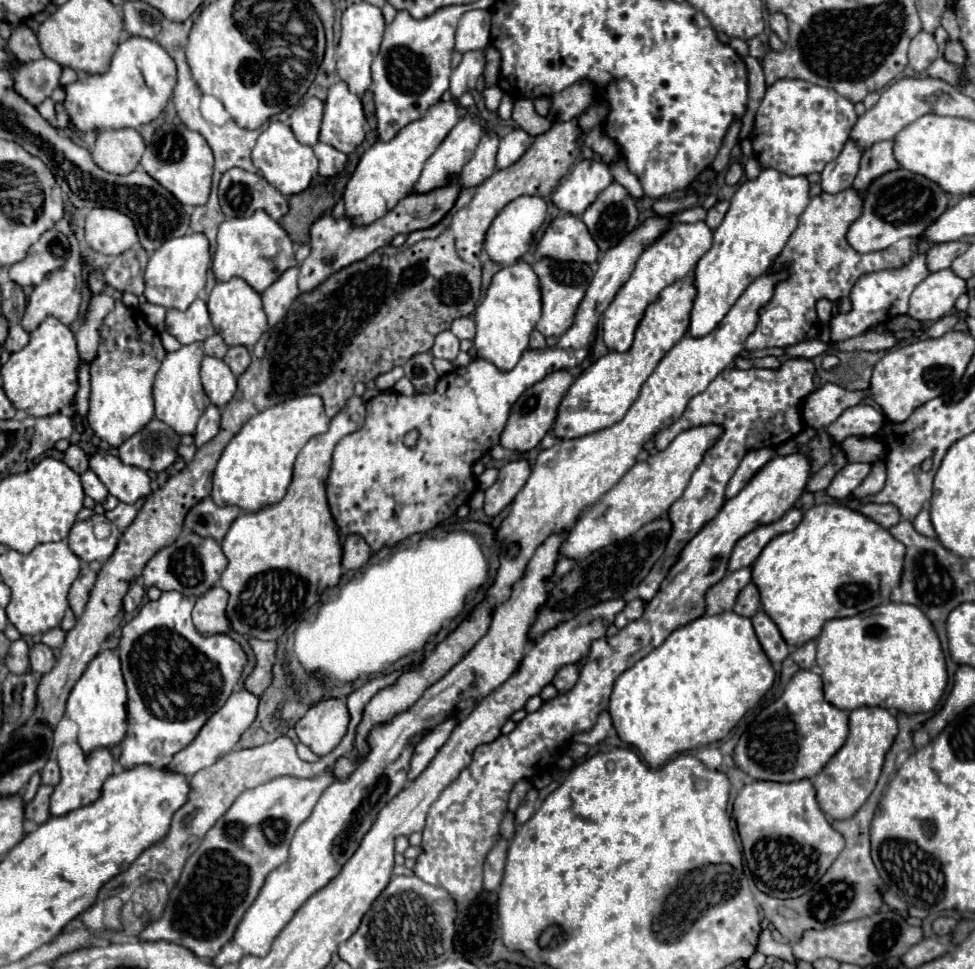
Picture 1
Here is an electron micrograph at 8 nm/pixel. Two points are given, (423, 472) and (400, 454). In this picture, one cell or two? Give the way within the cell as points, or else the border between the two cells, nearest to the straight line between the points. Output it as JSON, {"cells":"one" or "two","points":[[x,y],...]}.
{"cells":"one","points":[[412,462]]}

